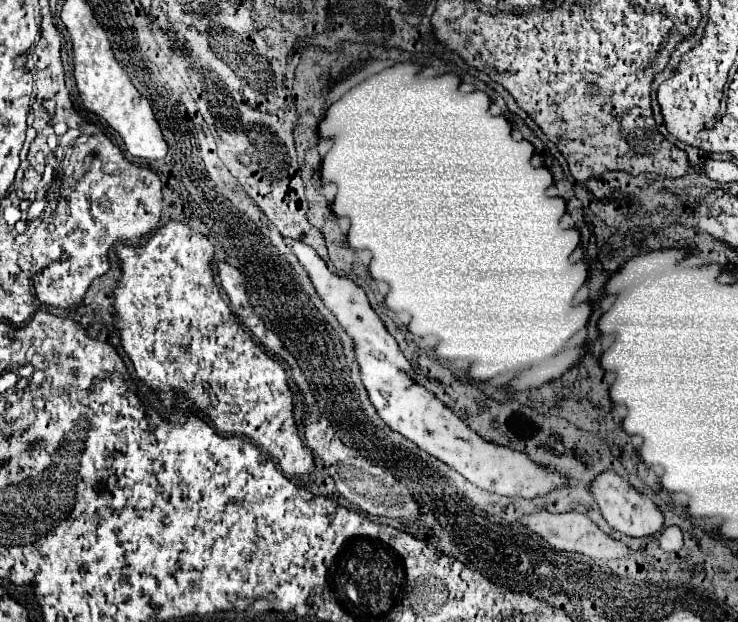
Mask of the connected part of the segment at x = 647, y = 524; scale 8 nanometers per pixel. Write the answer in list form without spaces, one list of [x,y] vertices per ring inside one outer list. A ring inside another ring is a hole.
[[[604,472],[600,474],[592,486],[592,496],[598,502],[604,520],[618,532],[626,534],[626,536],[634,536],[634,538],[642,538],[642,536],[650,536],[654,532],[658,532],[664,524],[664,518],[660,514],[660,510],[656,508],[656,504],[652,500],[648,500],[646,496],[638,494],[626,480],[622,480],[618,474],[614,472]]]

